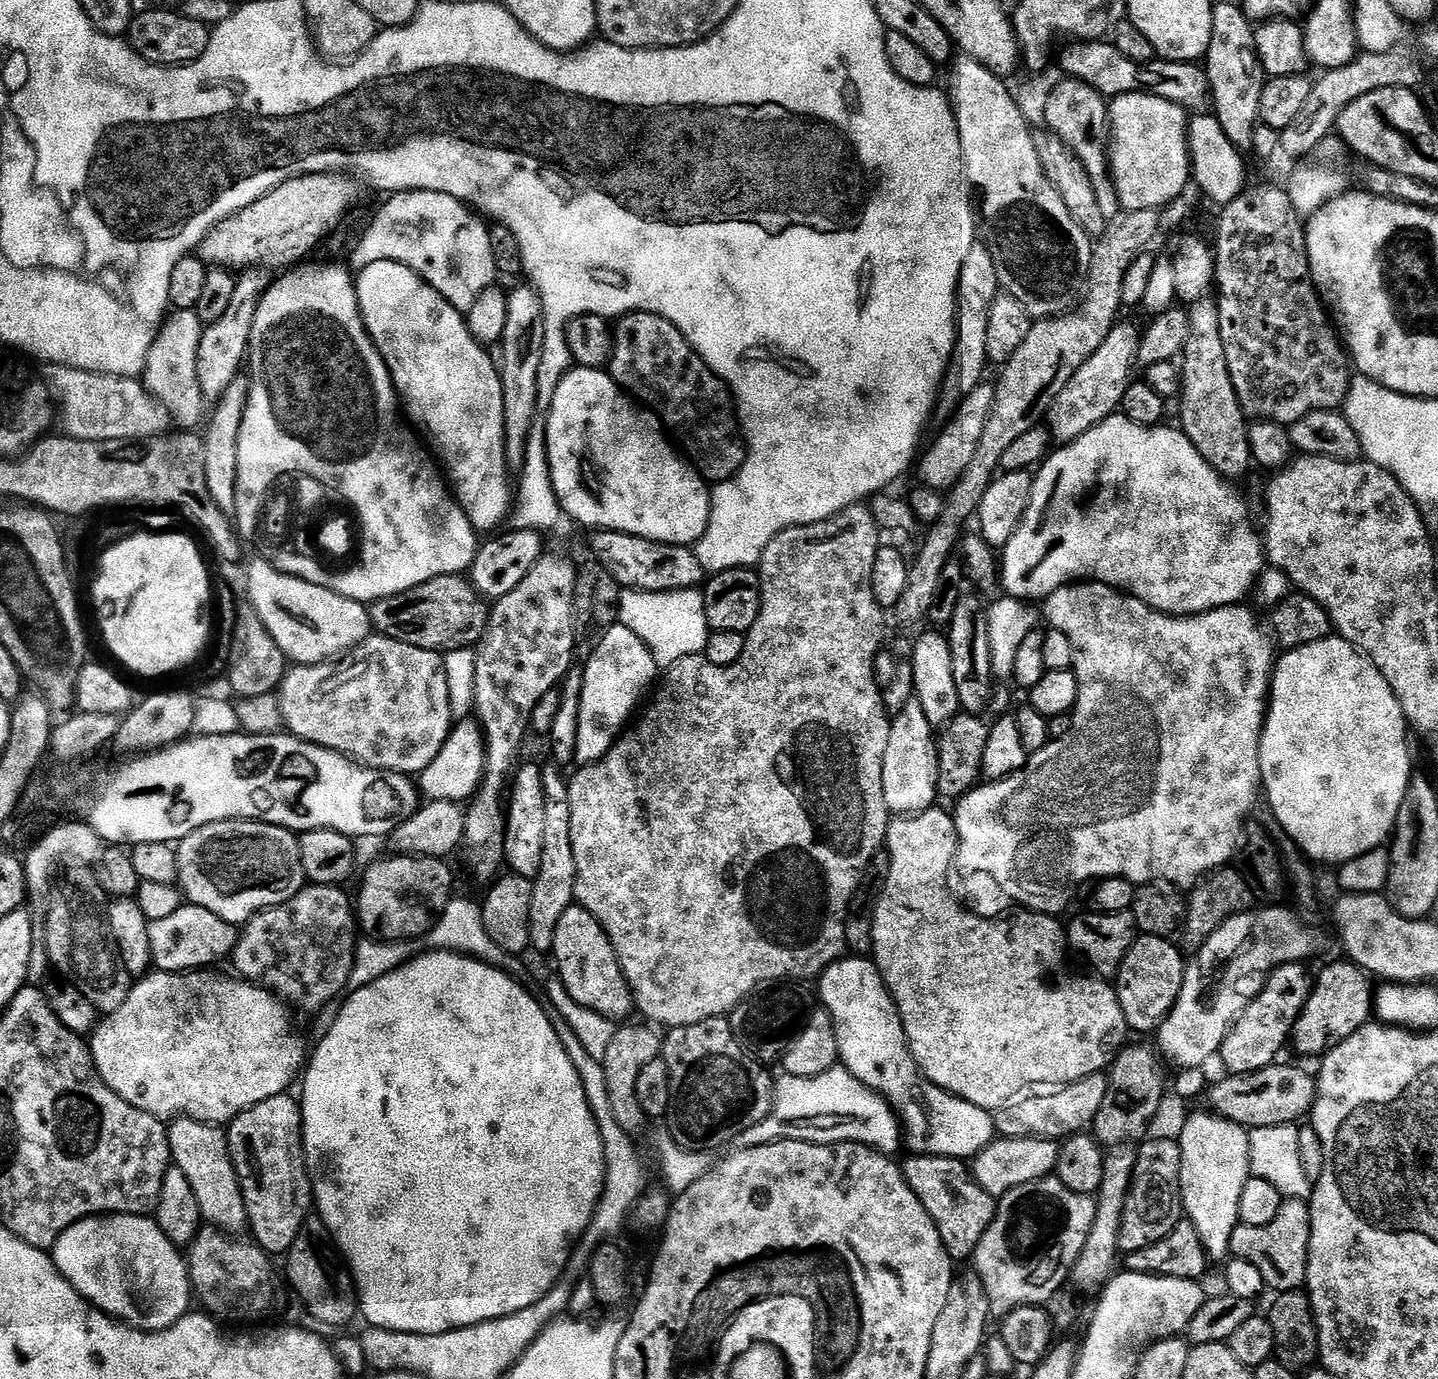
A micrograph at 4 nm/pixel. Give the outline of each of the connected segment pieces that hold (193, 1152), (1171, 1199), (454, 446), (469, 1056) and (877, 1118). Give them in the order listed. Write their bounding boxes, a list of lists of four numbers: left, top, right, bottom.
[[167,1118,248,1234],[1118,1139,1182,1254],[355,260,510,534],[302,952,606,1334],[739,1066,902,1154]]

